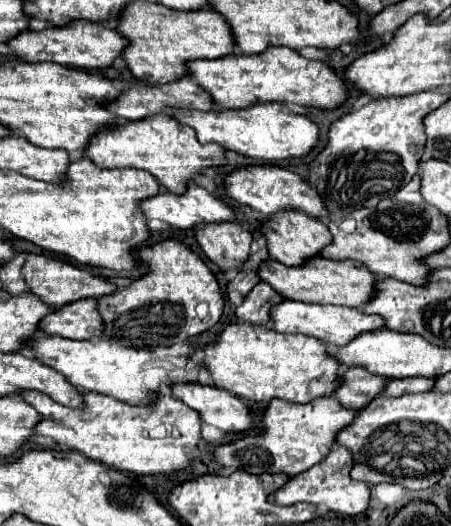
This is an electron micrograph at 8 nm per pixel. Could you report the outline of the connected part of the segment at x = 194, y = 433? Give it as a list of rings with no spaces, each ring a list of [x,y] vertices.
[[[23,391],[21,397],[43,415],[43,421],[35,427],[37,435],[51,437],[59,445],[67,445],[119,471],[137,475],[169,475],[183,471],[195,461],[195,455],[187,449],[197,449],[203,439],[197,411],[171,395],[161,395],[151,407],[133,407],[107,395],[85,393],[85,409],[63,407],[39,391]]]

